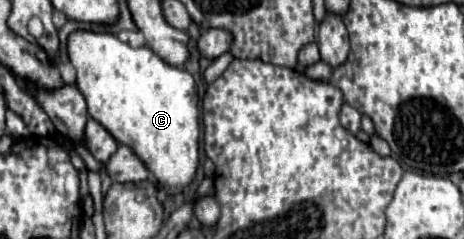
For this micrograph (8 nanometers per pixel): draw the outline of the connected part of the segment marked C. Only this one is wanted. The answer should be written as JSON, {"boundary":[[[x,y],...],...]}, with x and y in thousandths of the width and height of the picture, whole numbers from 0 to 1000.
{"boundary":[[[164,130],[147,155],[147,238],[168,314],[168,372],[177,381],[190,431],[190,481],[220,515],[228,548],[259,598],[289,632],[289,649],[315,690],[315,707],[332,732],[336,774],[358,791],[362,816],[384,816],[397,782],[405,782],[427,707],[427,397],[418,322],[384,280],[366,280],[332,213],[319,197],[280,197],[263,180],[241,138],[198,138],[198,130]]]}

